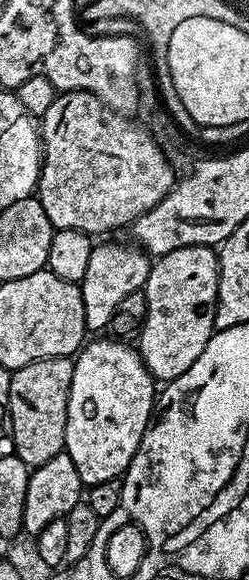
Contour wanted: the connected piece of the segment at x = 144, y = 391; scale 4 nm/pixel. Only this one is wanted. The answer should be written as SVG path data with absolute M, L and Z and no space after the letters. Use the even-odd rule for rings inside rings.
M93 338L76 353L67 402L64 451L75 462L82 485L116 480L124 473L139 450L139 442L155 411L155 381L141 361L140 351L123 340Z

